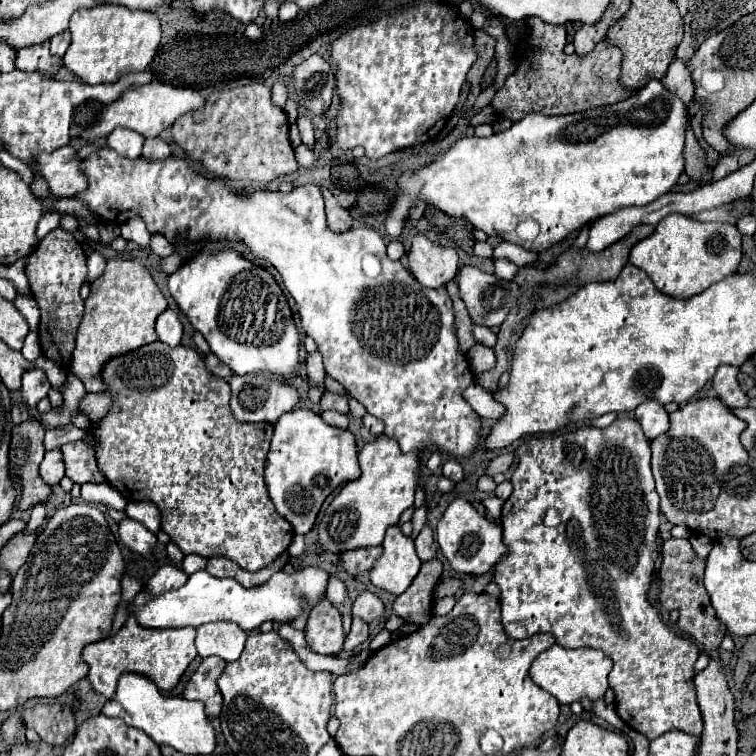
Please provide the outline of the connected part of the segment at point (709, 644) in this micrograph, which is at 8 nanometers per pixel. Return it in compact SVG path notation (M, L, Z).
M688 539L664 541L664 545L662 545L662 567L660 567L660 579L662 579L660 605L664 609L678 609L680 611L680 619L678 619L680 631L684 635L692 637L696 643L700 643L706 653L716 653L726 629L716 619L716 613L710 605L708 591L702 585L704 563L706 563L704 559L698 559L694 555Z

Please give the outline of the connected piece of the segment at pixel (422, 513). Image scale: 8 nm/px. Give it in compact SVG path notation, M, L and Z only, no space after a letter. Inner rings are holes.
M422 505L422 507L418 507L416 511L414 511L414 517L412 517L412 523L414 523L414 533L412 533L412 539L420 533L420 529L422 529L422 525L426 523L426 505Z

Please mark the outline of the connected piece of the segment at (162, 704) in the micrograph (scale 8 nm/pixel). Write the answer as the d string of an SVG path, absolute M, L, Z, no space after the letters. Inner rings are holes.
M124 673L118 681L116 693L106 701L102 713L108 717L120 717L126 725L142 729L156 745L170 745L184 753L210 755L216 747L216 731L204 713L202 701L188 701L182 697L168 697L158 691L158 687L142 675Z

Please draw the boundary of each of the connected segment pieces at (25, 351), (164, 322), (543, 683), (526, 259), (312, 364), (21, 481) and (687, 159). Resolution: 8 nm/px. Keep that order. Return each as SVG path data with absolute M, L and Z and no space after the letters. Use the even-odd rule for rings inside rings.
M32 331L28 333L26 341L24 341L24 347L22 347L22 355L28 359L28 361L34 361L40 357L40 341L38 341L38 335Z
M166 309L158 317L158 321L156 321L156 333L158 333L158 339L164 341L166 345L170 345L170 347L180 345L180 339L182 339L182 323L180 323L178 315L172 309Z
M552 645L540 657L534 659L530 667L530 677L536 685L540 685L544 691L554 695L562 705L572 705L574 701L596 701L602 699L608 691L608 673L612 669L612 661L604 657L598 649L580 647L580 649L566 649L560 645Z
M502 241L502 243L498 243L498 245L494 247L494 255L492 255L492 259L496 261L496 259L500 259L500 257L506 257L508 261L516 263L518 267L522 267L522 265L534 263L534 261L538 259L538 253L532 253L532 251L526 251L526 249L518 247L518 245L514 245L514 243Z
M320 353L308 355L308 359L306 359L306 373L308 373L310 381L312 381L316 387L324 389L326 371L324 371L324 367L322 367L322 357L320 357Z
M32 419L12 429L10 441L10 475L18 479L20 501L18 511L30 511L40 503L48 503L52 489L38 475L38 465L44 459L44 427Z
M686 129L686 145L684 145L684 171L688 173L690 179L700 179L704 183L710 181L710 169L706 169L706 159L704 159L704 151L698 145L692 129Z

